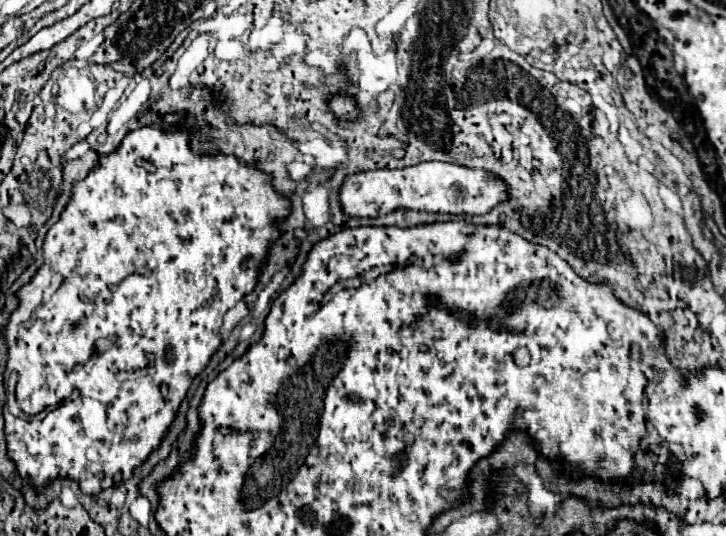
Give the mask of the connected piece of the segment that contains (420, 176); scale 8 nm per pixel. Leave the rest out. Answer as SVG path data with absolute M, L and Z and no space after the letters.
M420 162L400 170L368 170L352 174L344 180L340 202L348 216L374 218L394 210L418 210L434 214L486 214L508 198L506 186L488 172L462 168L450 162Z

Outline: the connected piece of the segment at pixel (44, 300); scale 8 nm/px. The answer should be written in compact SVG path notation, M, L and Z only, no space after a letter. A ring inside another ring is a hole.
M186 112L164 114L160 122L154 122L150 126L136 128L136 130L128 132L126 138L120 142L120 146L112 154L98 158L98 166L92 168L86 178L82 178L74 184L72 196L70 196L64 212L60 214L58 222L54 222L52 228L46 232L42 266L32 276L32 280L18 290L18 308L10 314L10 322L4 328L4 340L8 346L8 362L6 362L4 382L6 382L6 388L8 388L8 382L14 384L14 400L16 400L14 408L18 408L20 414L24 412L24 418L12 418L12 406L4 406L4 420L6 420L4 432L6 432L6 442L8 442L8 458L16 464L20 478L28 486L36 488L38 492L42 492L56 478L70 478L80 484L80 490L84 494L94 496L94 494L100 494L102 490L106 490L108 486L126 482L132 476L134 468L138 468L146 462L150 452L162 444L162 438L172 428L172 422L176 418L180 402L186 398L186 392L188 392L192 380L206 368L212 354L220 348L220 344L222 344L222 338L220 338L222 316L236 302L252 292L256 286L260 266L266 262L272 244L280 238L276 222L286 220L290 216L292 204L286 196L282 196L280 192L274 190L272 176L268 172L258 170L252 164L242 162L232 154L222 154L222 152L196 154L190 144L196 140L198 132L196 130L192 130L192 132L182 130L182 122L186 120L186 116L188 116ZM146 352L154 352L154 356L156 356L154 376L144 376L144 378L138 378L132 382L126 380L126 382L120 382L122 384L120 386L116 382L118 372L132 372L132 370L148 368L148 360L144 356ZM160 384L168 386L168 400L162 398ZM116 388L120 388L120 390L124 388L122 390L124 396L122 396L122 392L120 392L120 396L116 396ZM76 389L80 391L82 401L79 413L76 412L76 402L70 400L70 394ZM120 398L130 398L130 406L124 406L124 412L118 410L118 414L126 414L124 424L134 424L134 428L120 426L122 430L118 430L116 440L113 440L113 434L107 424L107 411L111 407L119 407L119 403L124 403L124 400L120 400Z

